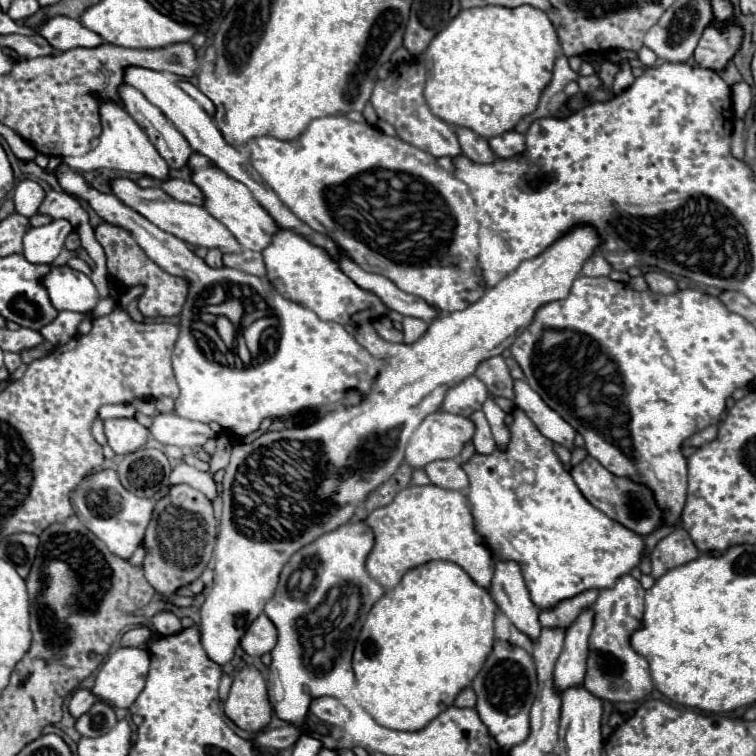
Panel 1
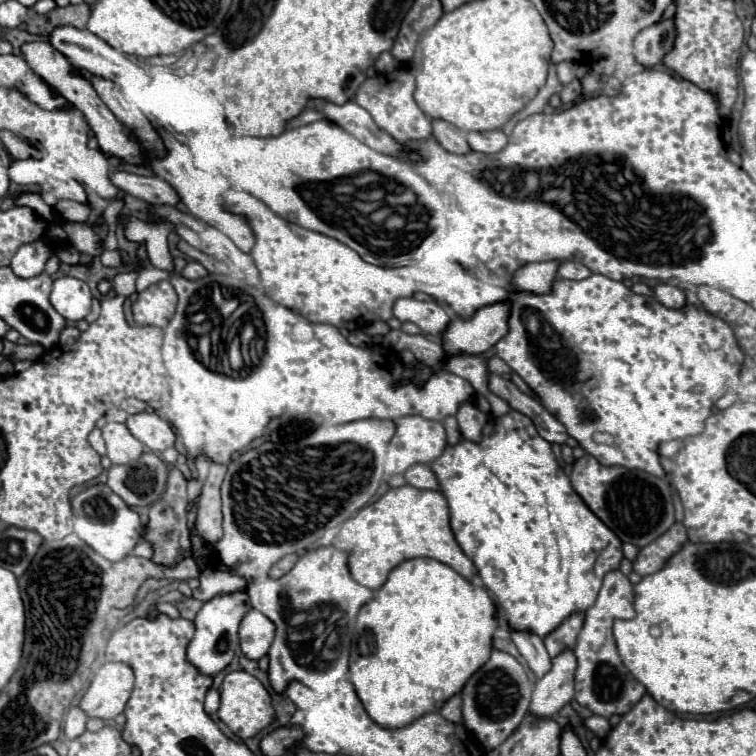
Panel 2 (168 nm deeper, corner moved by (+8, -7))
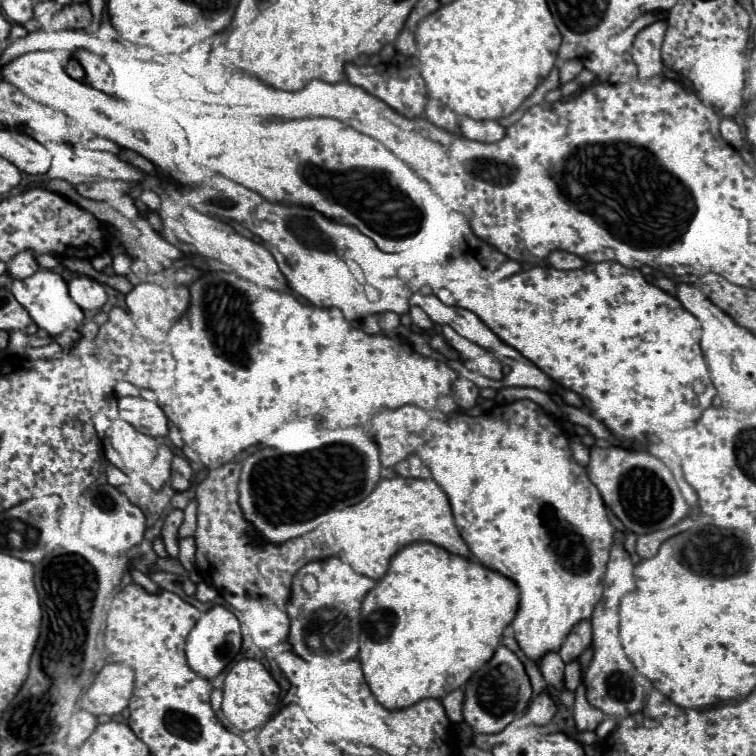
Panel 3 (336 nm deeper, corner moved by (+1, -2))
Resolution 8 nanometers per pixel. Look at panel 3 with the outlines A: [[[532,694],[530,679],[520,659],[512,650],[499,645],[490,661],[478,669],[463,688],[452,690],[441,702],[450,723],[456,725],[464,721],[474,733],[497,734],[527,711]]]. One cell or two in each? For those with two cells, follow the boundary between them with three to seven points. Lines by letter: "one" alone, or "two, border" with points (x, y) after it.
A: two, border (462, 688), (461, 716), (463, 720)

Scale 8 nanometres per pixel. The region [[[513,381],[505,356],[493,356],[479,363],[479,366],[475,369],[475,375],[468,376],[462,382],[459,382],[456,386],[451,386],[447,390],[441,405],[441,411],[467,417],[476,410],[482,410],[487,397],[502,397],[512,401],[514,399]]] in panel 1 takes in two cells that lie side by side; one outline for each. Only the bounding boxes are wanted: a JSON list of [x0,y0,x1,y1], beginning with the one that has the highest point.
[[475,356,514,399],[441,375,490,417]]

